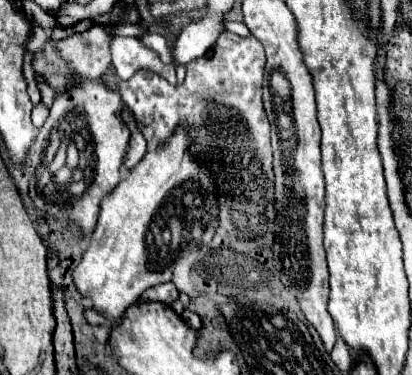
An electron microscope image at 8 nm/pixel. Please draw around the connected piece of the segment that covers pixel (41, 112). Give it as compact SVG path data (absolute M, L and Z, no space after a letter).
M42 103L38 104L33 108L32 114L31 114L33 125L37 128L42 127L48 115L49 115L48 108Z

